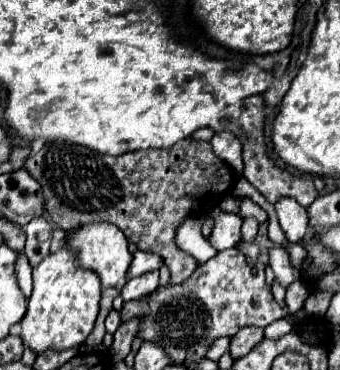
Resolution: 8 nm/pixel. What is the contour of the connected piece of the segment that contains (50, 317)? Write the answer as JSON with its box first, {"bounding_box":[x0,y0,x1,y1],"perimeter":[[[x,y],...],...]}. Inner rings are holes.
{"bounding_box":[21,246,101,354],"perimeter":[[[61,246],[33,268],[33,294],[27,304],[27,312],[21,320],[21,338],[25,346],[37,354],[47,348],[67,350],[81,346],[91,334],[101,300],[101,280],[93,270],[83,270],[75,262],[75,252],[69,246]]]}

